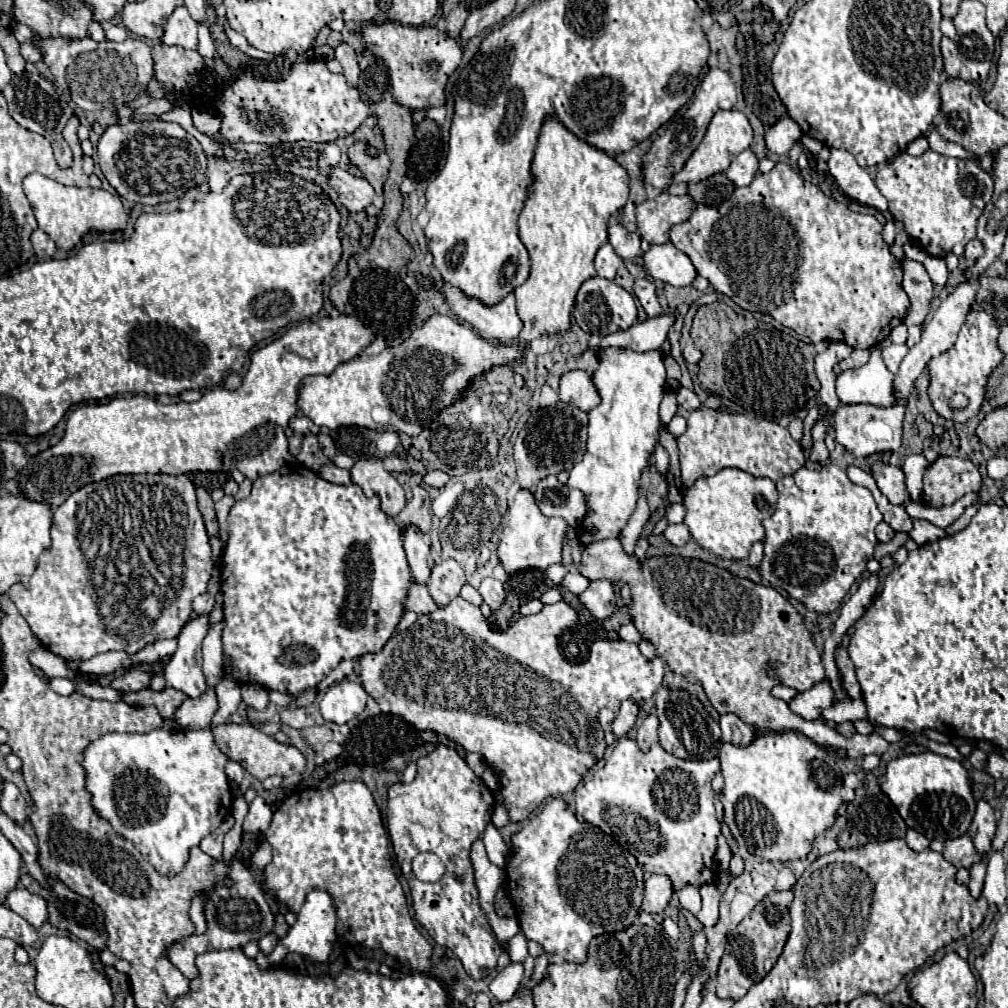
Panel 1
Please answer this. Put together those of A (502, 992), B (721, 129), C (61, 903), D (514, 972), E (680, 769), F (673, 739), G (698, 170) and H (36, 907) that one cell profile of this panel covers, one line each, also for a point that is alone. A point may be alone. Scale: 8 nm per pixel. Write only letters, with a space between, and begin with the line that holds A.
A D
B G
C
E
F
H

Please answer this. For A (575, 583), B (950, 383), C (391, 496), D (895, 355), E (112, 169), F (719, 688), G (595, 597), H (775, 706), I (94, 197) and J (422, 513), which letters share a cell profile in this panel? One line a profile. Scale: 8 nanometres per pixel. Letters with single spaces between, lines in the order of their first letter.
A
B
C
D
E
F H
G
I
J

